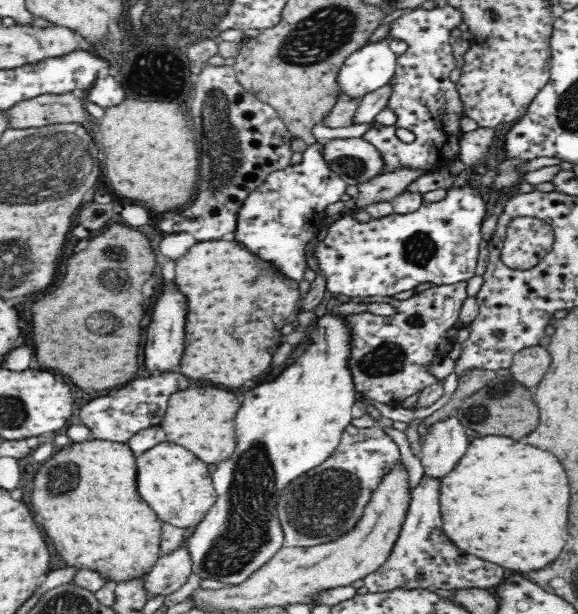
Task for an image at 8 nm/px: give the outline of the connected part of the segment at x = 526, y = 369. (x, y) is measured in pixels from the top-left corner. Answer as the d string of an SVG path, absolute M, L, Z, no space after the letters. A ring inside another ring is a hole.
M541 345L524 348L513 355L511 375L527 389L534 390L551 364L550 352Z

